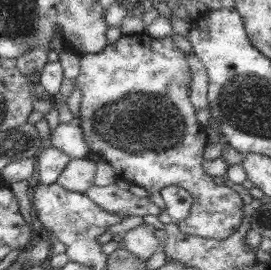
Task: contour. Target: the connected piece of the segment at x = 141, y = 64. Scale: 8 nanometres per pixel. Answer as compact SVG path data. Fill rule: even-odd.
M140 32L132 36L121 35L117 38L116 42L113 44L108 43L102 52L98 54L82 54L79 58L80 70L77 77L73 80L79 90L81 91L81 103L79 110L79 119L77 119L75 124L81 127L83 133L83 139L85 139L85 144L89 147L89 152L93 152L98 155L103 161L107 162L113 170L117 179L123 179L129 182L131 185L137 185L146 190L146 197L155 204L155 206L161 206L161 195L159 195L159 190L165 188L165 186L179 186L181 189L185 189L192 198L191 206L189 208L189 214L187 218L177 223L179 231L193 236L212 238L212 239L222 239L227 238L229 235L233 234L241 224L243 214L242 214L242 200L238 192L233 189L228 188L220 184L219 180L215 180L209 177L201 169L201 163L204 160L202 154L205 145L207 145L207 138L203 135L204 128L201 126L195 117L195 112L193 106L189 103L189 74L188 67L184 60L184 53L179 50L171 38L151 38L145 32Z

